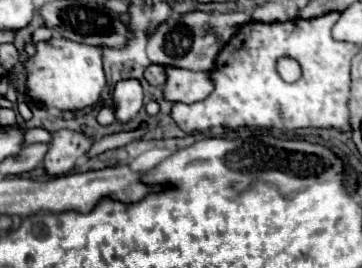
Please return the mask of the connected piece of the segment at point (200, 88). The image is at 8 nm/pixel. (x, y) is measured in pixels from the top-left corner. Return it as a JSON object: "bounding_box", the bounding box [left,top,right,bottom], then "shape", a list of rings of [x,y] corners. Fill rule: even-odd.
{"bounding_box":[164,65,214,103],"shape":[[[166,65],[168,81],[164,85],[164,97],[174,103],[204,101],[214,91],[212,71],[188,71]]]}

